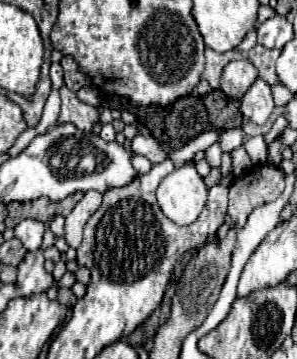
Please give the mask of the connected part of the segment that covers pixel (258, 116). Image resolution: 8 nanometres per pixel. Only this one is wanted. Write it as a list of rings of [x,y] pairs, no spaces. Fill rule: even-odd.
[[[257,78],[253,86],[247,90],[247,94],[241,98],[241,112],[243,118],[255,124],[265,124],[267,118],[273,112],[273,96],[271,96],[271,86]]]

